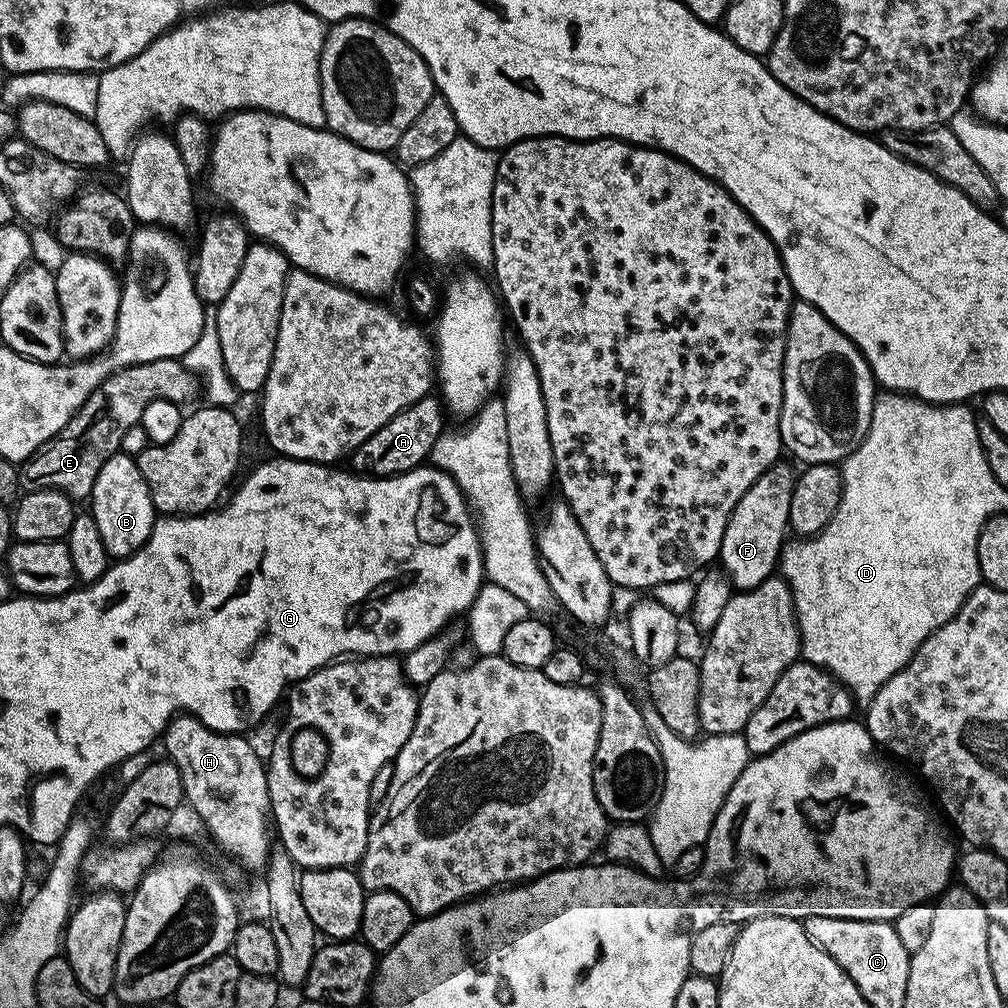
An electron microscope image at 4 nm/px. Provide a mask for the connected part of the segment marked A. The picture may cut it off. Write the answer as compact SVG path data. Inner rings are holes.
M432 394L402 409L394 418L390 418L390 422L386 422L386 426L370 434L370 438L366 438L362 446L350 453L351 471L371 477L397 476L412 468L421 467L427 461L434 442L438 442L438 438L445 431L444 416L446 417L444 406Z

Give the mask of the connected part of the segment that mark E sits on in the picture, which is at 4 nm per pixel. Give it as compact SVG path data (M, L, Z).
M179 359L155 360L145 364L135 364L116 372L110 378L103 380L92 391L88 401L77 410L72 421L53 440L48 441L31 460L23 461L20 468L21 485L30 492L43 488L53 488L66 493L76 502L80 502L83 496L84 499L91 497L94 478L98 474L98 470L102 470L105 462L120 452L120 443L123 436L126 435L126 430L130 430L130 426L139 424L142 410L146 410L146 406L150 406L150 402L155 400L169 400L181 406L187 405L187 400L192 400L196 396L196 384L198 388L197 377L193 376Z

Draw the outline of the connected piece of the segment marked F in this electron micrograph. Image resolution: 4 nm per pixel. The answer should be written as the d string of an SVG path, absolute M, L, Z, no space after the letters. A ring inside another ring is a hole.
M777 462L768 467L766 474L762 474L762 478L758 478L758 482L754 482L754 486L750 486L750 490L746 490L746 494L742 494L738 506L734 506L734 510L726 522L726 534L722 534L722 546L718 557L719 567L732 583L733 589L742 592L754 590L754 586L762 586L762 582L766 582L777 571L780 550L786 543L784 532L789 531L790 494L795 485L794 472L791 472L784 462Z

